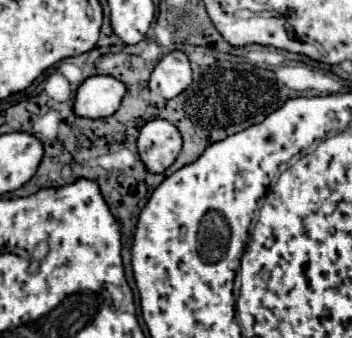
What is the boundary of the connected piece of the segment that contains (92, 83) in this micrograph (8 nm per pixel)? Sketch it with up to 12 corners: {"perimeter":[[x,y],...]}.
{"perimeter":[[109,75],[83,81],[73,113],[85,119],[113,115],[125,95]]}

